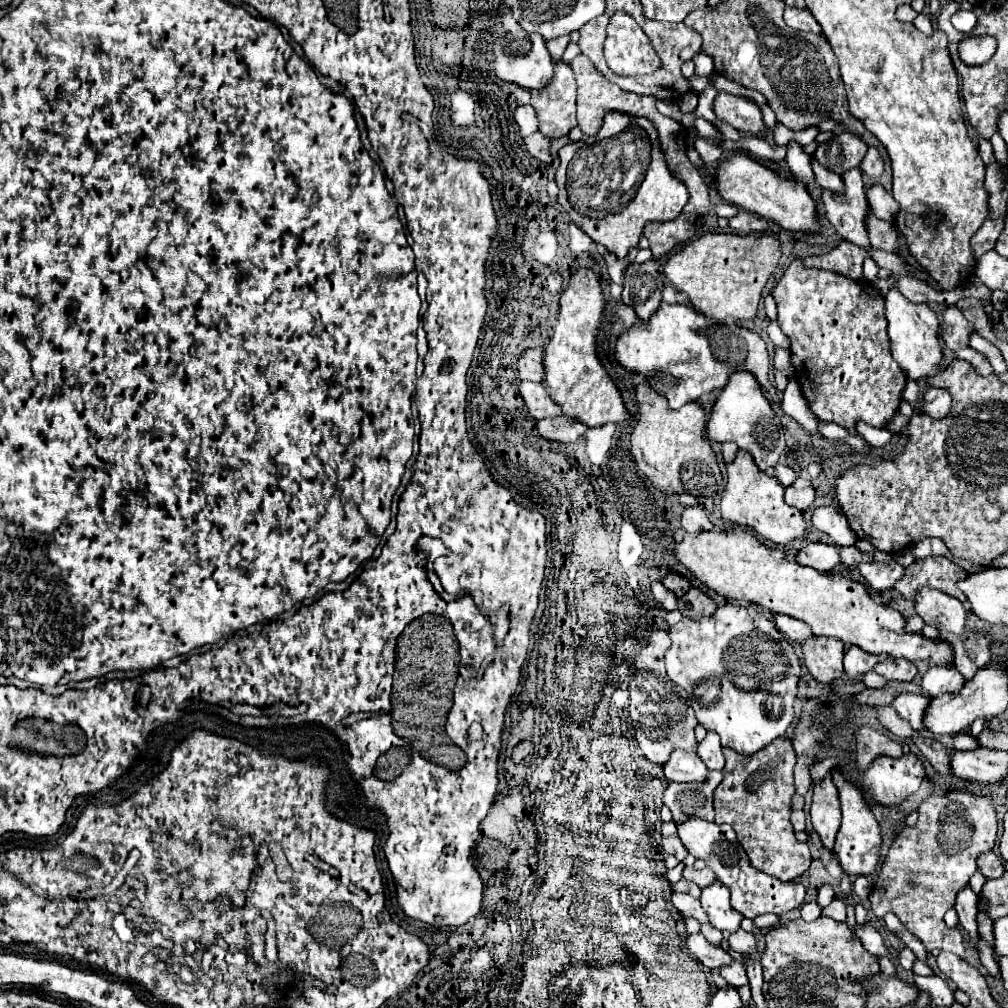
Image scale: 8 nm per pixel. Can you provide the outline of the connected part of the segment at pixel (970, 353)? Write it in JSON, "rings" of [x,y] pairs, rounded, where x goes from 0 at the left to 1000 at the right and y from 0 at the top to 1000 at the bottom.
{"rings":[[[964,344],[950,346],[950,348],[944,352],[944,356],[956,356],[956,358],[964,360],[964,364],[966,364],[972,372],[982,372],[982,370],[984,370],[984,362],[980,360],[980,356],[978,356],[972,348],[968,348],[968,346],[964,346]]]}

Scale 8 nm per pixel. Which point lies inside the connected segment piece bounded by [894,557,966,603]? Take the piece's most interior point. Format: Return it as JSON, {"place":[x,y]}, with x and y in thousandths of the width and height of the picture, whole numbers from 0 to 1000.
{"place":[929,567]}

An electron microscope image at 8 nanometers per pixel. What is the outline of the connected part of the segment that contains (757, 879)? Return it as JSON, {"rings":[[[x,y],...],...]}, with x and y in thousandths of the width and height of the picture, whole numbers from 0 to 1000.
{"rings":[[[683,811],[679,816],[673,816],[671,820],[673,820],[671,826],[677,838],[683,842],[683,846],[687,846],[690,852],[698,852],[702,860],[706,860],[706,864],[712,868],[712,872],[720,880],[724,880],[726,900],[734,908],[742,912],[750,912],[752,908],[760,908],[760,906],[768,906],[768,908],[782,906],[796,898],[800,890],[800,880],[794,876],[776,876],[770,874],[768,870],[762,870],[760,866],[746,862],[746,858],[742,858],[742,848],[732,838],[730,826],[724,822],[724,818],[710,818],[694,811]]]}

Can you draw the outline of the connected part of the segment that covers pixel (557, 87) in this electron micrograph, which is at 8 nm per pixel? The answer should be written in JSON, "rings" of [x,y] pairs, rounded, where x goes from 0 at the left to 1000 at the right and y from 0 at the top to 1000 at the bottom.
{"rings":[[[556,61],[554,64],[550,64],[550,74],[546,82],[540,88],[526,90],[526,96],[526,104],[532,108],[534,116],[534,130],[540,136],[560,136],[571,126],[571,78],[563,63]]]}

